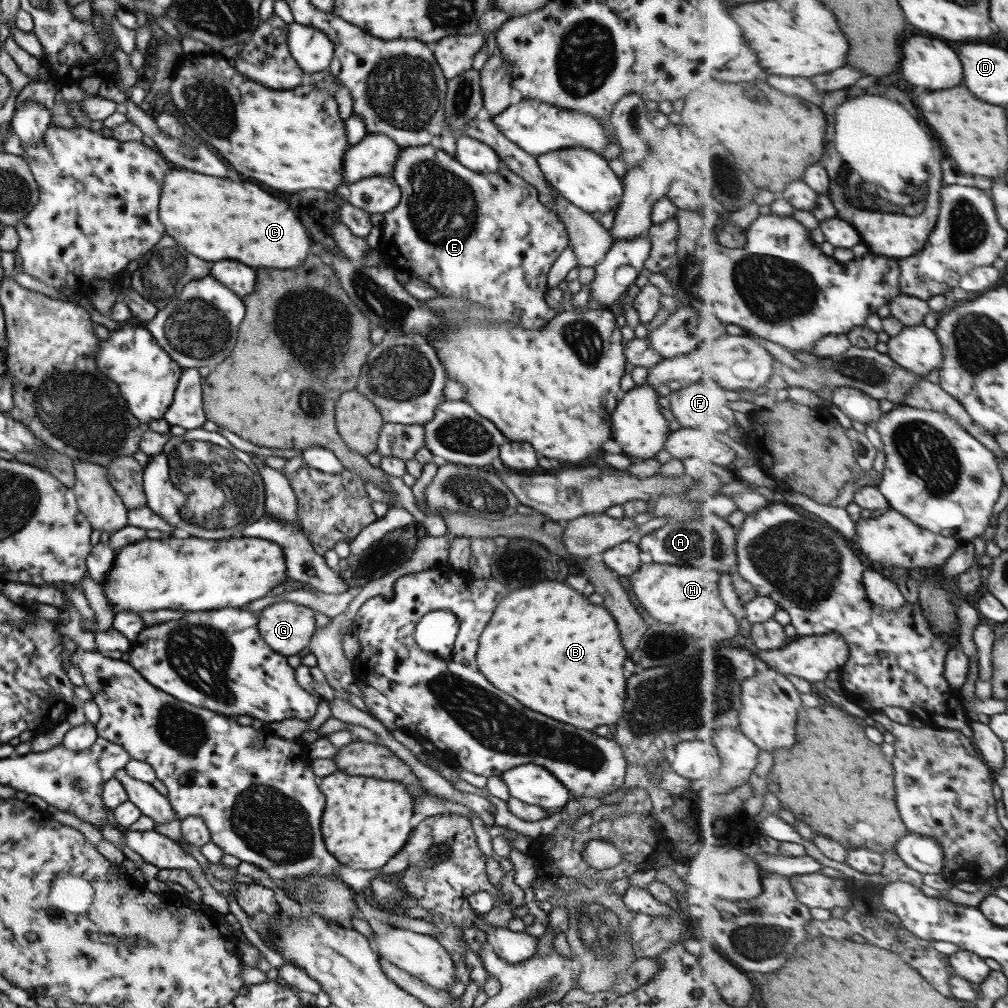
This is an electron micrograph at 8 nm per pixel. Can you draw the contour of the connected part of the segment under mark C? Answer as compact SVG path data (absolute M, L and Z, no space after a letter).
M171 167L161 183L161 193L157 209L158 220L164 228L166 236L171 236L179 246L183 246L189 254L205 260L237 260L251 268L293 268L305 259L309 250L309 240L303 226L297 222L293 212L285 202L269 196L253 184L231 182L227 178L215 178L197 174L187 169Z

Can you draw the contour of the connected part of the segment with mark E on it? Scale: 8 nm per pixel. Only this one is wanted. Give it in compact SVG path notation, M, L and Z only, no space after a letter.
M431 145L405 147L399 150L395 157L395 165L391 177L400 190L399 203L383 214L383 221L380 225L379 251L386 257L388 267L394 267L401 270L409 270L419 281L427 283L438 291L439 296L453 296L455 298L465 298L475 304L483 304L479 310L493 312L495 318L505 318L507 322L513 322L523 327L523 329L541 328L548 320L551 320L555 314L553 310L547 308L544 298L547 288L546 277L549 268L554 264L557 255L568 246L567 233L564 225L558 219L558 216L543 207L537 198L537 190L527 184L523 178L519 178L515 172L511 172L505 164L501 163L495 172L479 173L465 168L457 159L448 155L441 149L435 149Z

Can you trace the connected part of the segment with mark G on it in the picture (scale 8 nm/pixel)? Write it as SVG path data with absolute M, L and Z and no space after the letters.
M290 601L269 604L257 616L256 630L263 642L280 655L302 655L315 631L313 610Z

